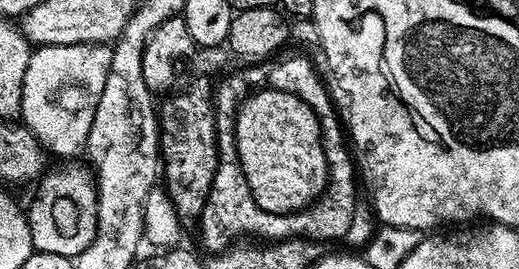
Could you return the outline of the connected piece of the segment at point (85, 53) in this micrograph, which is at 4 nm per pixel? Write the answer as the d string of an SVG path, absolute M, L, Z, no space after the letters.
M107 44L33 47L20 95L19 119L51 155L76 158L87 149L98 98L102 98L111 68L112 49Z

